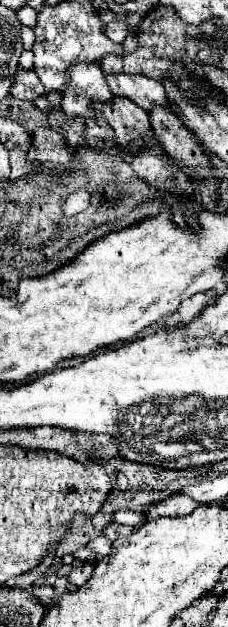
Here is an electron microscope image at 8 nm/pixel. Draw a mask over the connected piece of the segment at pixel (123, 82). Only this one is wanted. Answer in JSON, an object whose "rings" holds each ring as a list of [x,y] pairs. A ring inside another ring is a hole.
{"rings":[[[106,75],[106,81],[116,97],[126,97],[144,111],[150,111],[154,105],[170,105],[164,85],[154,79],[144,79],[144,75]]]}

